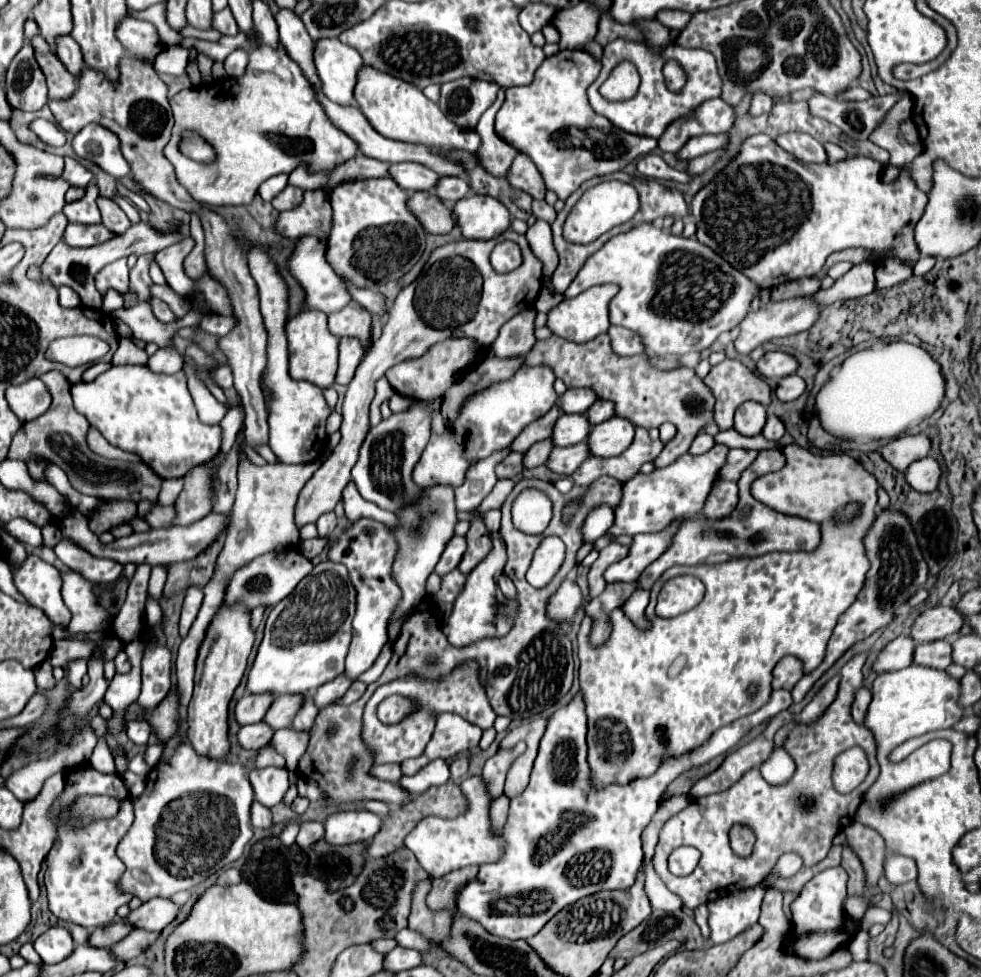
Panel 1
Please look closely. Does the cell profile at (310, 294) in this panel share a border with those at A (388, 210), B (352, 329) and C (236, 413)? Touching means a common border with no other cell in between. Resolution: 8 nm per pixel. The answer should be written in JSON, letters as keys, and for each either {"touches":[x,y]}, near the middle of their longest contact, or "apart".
{"A":{"touches":[332,268]},"B":{"touches":[340,308]},"C":"apart"}

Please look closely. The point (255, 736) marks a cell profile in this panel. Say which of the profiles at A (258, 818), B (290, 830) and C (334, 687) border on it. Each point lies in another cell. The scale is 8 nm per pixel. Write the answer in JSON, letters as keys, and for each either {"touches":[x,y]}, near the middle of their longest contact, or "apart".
{"A":"apart","B":"apart","C":"apart"}

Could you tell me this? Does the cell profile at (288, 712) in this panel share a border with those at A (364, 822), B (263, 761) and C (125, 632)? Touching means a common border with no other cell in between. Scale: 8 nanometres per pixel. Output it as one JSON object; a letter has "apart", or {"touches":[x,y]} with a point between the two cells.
{"A":"apart","B":"apart","C":"apart"}

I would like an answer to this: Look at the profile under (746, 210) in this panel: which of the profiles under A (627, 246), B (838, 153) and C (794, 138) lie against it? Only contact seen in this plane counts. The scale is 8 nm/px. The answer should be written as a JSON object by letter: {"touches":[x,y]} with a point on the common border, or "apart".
{"A":{"touches":[728,262]},"B":{"touches":[837,161]},"C":{"touches":[795,156]}}

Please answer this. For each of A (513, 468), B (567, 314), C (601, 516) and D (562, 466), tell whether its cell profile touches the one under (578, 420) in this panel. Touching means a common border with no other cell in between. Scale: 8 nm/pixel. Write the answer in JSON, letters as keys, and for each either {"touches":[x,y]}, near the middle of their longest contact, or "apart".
{"A":"apart","B":"apart","C":"apart","D":{"touches":[569,446]}}

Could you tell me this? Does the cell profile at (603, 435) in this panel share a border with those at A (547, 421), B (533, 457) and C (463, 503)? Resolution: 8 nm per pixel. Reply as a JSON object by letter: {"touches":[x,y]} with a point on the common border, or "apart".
{"A":"apart","B":"apart","C":"apart"}

